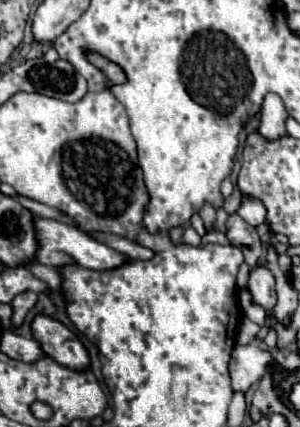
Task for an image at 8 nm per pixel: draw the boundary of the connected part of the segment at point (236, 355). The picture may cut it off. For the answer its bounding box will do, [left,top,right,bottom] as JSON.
[230,344,270,392]

